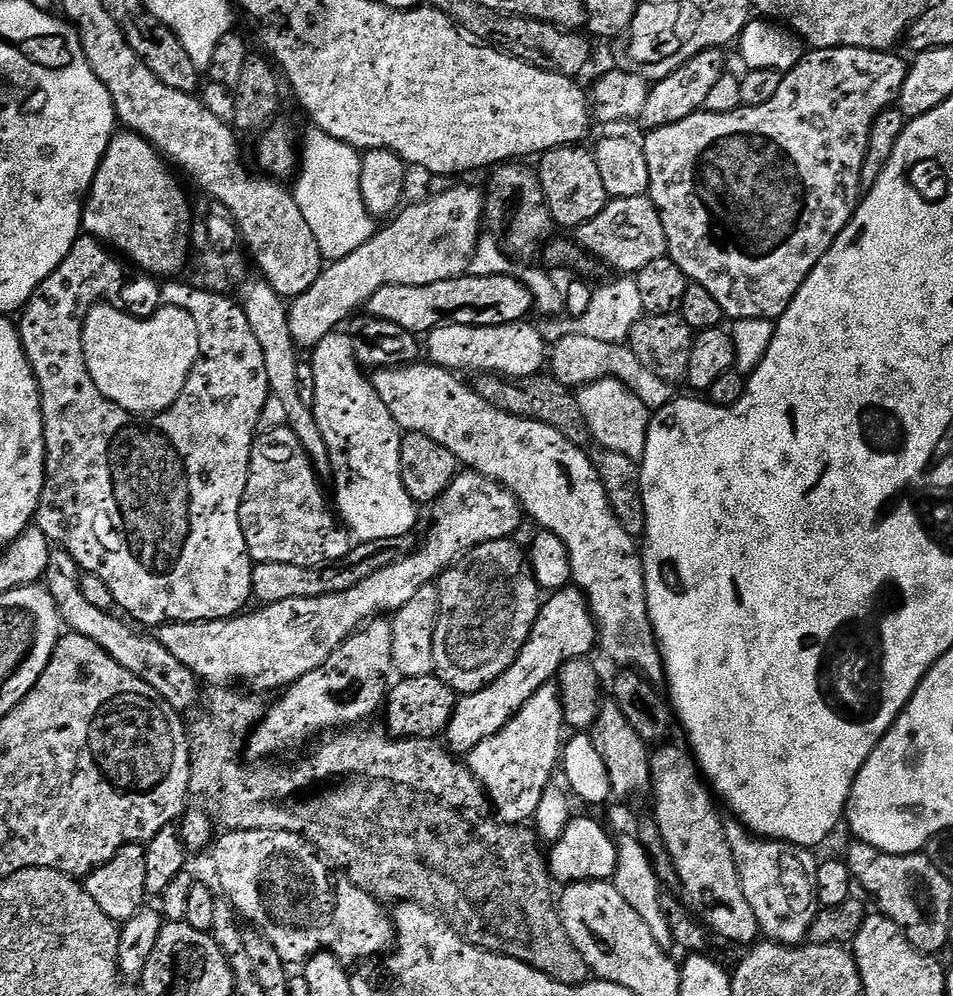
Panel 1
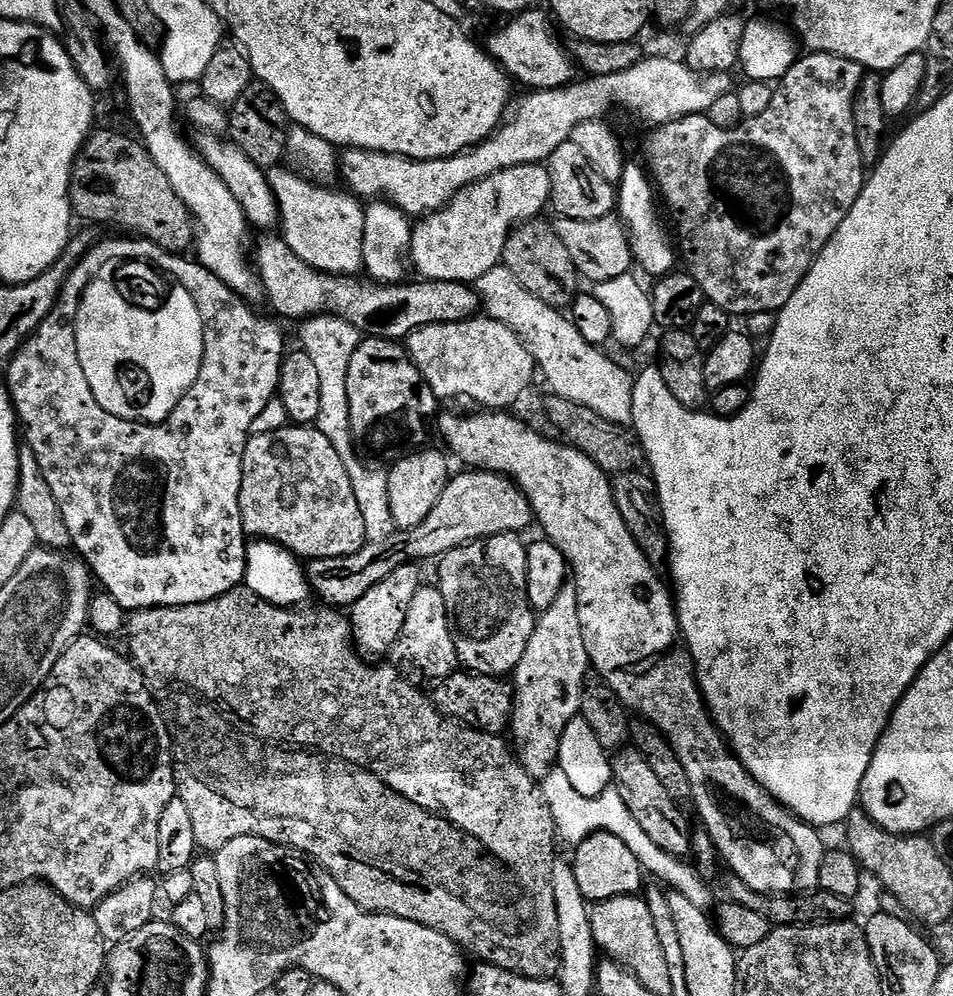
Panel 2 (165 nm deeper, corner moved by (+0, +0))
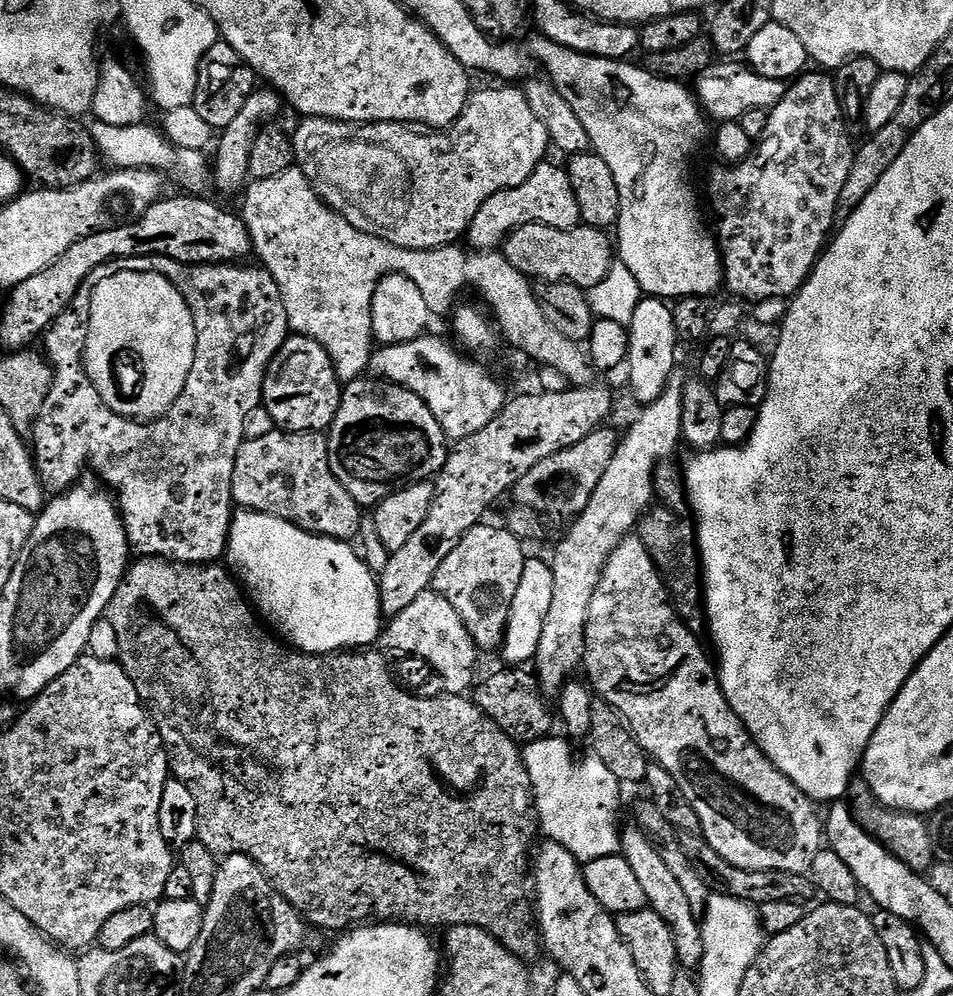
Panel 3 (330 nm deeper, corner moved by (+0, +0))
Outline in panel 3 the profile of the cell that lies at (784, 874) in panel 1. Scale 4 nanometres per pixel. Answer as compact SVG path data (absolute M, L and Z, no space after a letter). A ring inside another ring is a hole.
M639 535L625 536L621 544L614 550L614 554L610 554L608 565L604 567L604 573L598 582L598 590L594 590L594 598L590 598L588 621L584 627L582 668L585 673L588 671L589 678L587 677L587 679L590 681L595 695L606 703L614 705L624 715L629 728L636 736L636 741L643 746L649 757L655 763L661 764L667 772L674 774L674 778L678 778L678 786L682 786L682 794L686 794L690 806L694 806L694 810L698 810L700 832L704 839L710 842L710 846L714 846L714 850L718 850L718 854L722 854L722 858L726 858L726 862L734 862L734 866L747 872L782 870L783 872L811 873L814 858L818 858L822 845L825 843L825 829L822 827L821 813L816 813L817 805L814 801L806 794L802 794L802 790L798 790L798 786L794 786L794 782L790 782L790 778L786 778L786 774L782 774L782 770L778 770L778 766L774 766L774 762L770 762L770 758L766 758L766 754L762 754L762 750L754 743L746 726L738 718L738 714L734 714L720 685L717 665L711 655L708 657L704 653L700 639L701 637L688 628L687 624L680 619L676 609L672 607L672 598L668 594L668 588Z

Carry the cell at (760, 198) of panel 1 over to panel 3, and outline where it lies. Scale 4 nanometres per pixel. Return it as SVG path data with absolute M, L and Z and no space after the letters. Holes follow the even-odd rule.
M808 70L795 77L785 87L784 96L768 113L766 130L760 137L758 143L753 147L751 154L739 164L731 166L720 166L716 173L708 180L708 196L712 199L712 212L716 215L716 228L714 224L714 235L720 245L720 254L724 265L724 284L733 292L733 297L744 302L755 302L766 298L793 297L799 292L812 274L816 261L820 259L838 224L836 207L842 198L842 186L846 186L846 178L850 178L850 166L854 166L856 148L852 144L852 136L848 133L849 125L844 119L844 112L840 109L838 102L838 90L835 79L824 70Z

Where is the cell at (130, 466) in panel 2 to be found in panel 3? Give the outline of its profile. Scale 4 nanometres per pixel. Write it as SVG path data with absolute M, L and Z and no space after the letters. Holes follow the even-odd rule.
M131 256L129 260L111 260L109 264L98 266L98 270L94 270L94 274L90 274L86 282L82 282L78 294L74 294L74 302L70 302L68 309L54 321L52 327L48 329L43 337L42 345L44 344L45 348L43 348L43 351L47 355L48 363L54 369L54 379L50 394L46 398L46 402L42 402L42 410L36 415L36 423L33 424L30 433L30 447L36 458L38 474L42 478L45 489L52 491L53 488L53 493L63 494L68 489L76 487L78 481L83 477L80 475L87 468L93 468L101 476L99 479L114 493L120 516L124 519L124 529L128 535L128 543L135 551L136 548L140 551L139 555L141 557L158 556L161 560L171 560L178 564L215 564L228 551L228 531L232 525L232 517L234 515L232 475L234 474L234 462L238 458L238 450L245 441L246 418L256 408L261 407L264 398L264 379L268 373L270 362L278 354L278 350L284 345L284 341L290 335L286 306L282 302L282 290L278 290L278 282L274 282L274 278L263 266L255 266L256 268L244 267L248 266L240 262L189 267L189 265L180 264L176 260L167 258L161 259L157 263L151 256ZM123 265L129 272L157 272L169 279L177 287L177 290L184 295L190 310L193 312L194 326L197 327L197 354L194 356L192 376L187 391L181 394L171 411L165 413L159 420L153 420L152 423L141 423L138 420L131 420L129 417L119 416L114 410L110 410L110 407L106 406L106 403L102 402L102 398L98 396L98 391L95 390L95 386L89 380L84 368L83 355L87 340L88 322L91 316L88 312L88 298L92 291L90 284L97 281L101 276L112 278L118 267Z

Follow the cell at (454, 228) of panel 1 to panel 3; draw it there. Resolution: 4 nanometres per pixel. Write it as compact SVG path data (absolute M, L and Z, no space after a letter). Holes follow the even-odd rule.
M551 162L539 164L522 182L522 186L503 188L494 198L482 202L482 210L474 218L474 222L466 233L466 240L473 249L490 252L499 249L504 240L514 230L527 224L549 224L555 228L581 227L580 206L574 192L574 186L568 177L567 167Z

